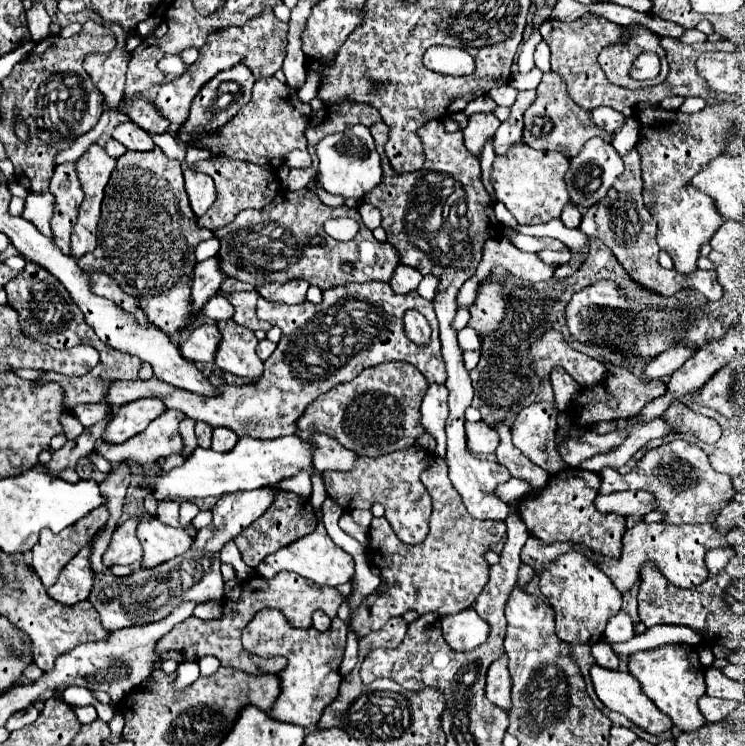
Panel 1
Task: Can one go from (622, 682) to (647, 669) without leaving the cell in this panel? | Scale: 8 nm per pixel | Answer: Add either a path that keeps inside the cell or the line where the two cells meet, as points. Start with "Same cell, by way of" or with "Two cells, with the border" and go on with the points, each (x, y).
Two cells, with the border (629, 672), (633, 675), (633, 678), (640, 682), (642, 691), (650, 698), (650, 701), (655, 703), (662, 713), (668, 715), (672, 720), (673, 726)

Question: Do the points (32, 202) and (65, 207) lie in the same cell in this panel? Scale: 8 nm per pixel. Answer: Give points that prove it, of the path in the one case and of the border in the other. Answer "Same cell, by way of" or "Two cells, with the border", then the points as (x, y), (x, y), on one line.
Two cells, with the border (50, 192), (56, 198), (55, 215), (54, 217), (52, 217), (51, 222), (53, 237)

